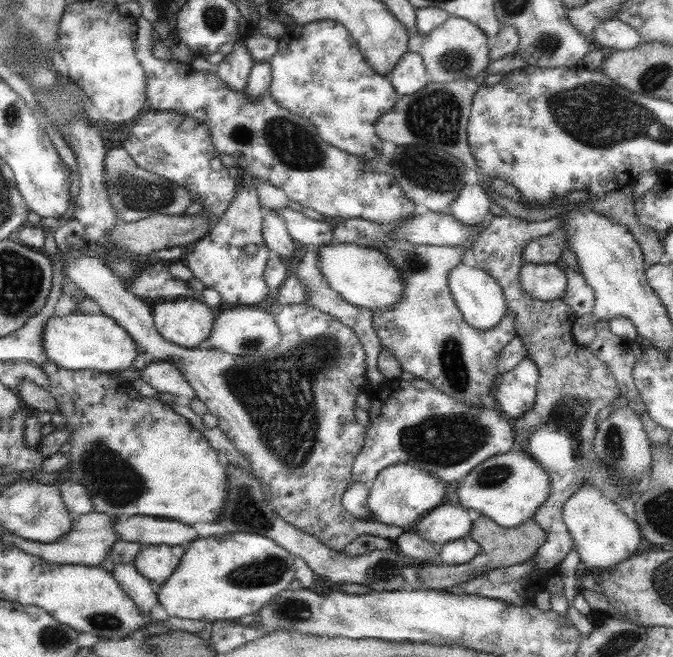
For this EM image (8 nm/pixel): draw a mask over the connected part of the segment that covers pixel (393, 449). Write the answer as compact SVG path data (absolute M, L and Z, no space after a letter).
M385 378L385 382L379 384L379 388L373 388L369 392L369 412L367 414L369 414L369 430L365 434L361 452L355 456L353 468L351 468L353 482L359 482L359 484L371 484L383 468L395 466L395 464L409 464L409 466L423 468L425 472L429 472L443 484L449 484L455 480L461 482L475 466L479 466L479 462L505 454L513 450L515 446L515 430L511 422L507 422L509 418L501 416L497 408L495 410L471 408L465 402L459 402L447 396L445 392L437 390L427 380L401 380L401 378L389 380Z

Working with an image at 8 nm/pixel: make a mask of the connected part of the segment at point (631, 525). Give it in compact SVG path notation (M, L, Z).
M581 486L563 504L561 516L585 570L613 568L637 554L637 544L641 542L637 522L631 520L627 514L623 514L615 502L603 498L601 490L597 490L595 486Z

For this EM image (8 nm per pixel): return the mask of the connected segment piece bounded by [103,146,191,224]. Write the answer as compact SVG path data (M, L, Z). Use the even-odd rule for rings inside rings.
M115 146L111 150L107 148L107 154L103 158L103 180L105 180L107 198L113 206L115 218L121 224L131 224L131 222L137 222L137 220L143 220L149 216L177 218L191 204L191 196L187 190L139 168L137 162L127 154L127 150L123 146Z

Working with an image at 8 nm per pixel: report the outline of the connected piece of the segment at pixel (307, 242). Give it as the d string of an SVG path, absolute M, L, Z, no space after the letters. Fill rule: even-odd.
M289 206L277 210L281 222L285 224L285 230L289 232L289 238L299 242L299 246L307 246L311 250L319 250L321 246L333 244L333 232L335 226L331 220L315 222L305 218L303 212L293 212Z

